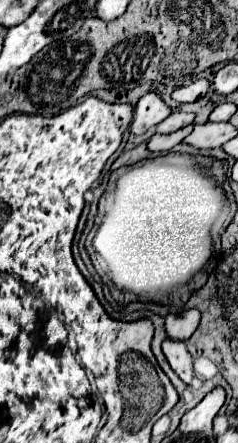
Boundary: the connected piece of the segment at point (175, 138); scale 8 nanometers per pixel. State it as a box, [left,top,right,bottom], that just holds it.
[148,125,192,153]

